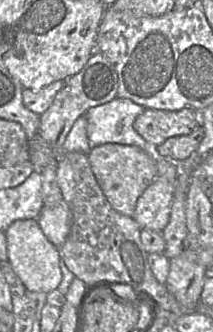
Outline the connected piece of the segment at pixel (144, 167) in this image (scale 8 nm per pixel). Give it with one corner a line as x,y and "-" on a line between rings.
106,143
90,149
88,160
103,194
114,210
133,217
136,203
145,189
156,178
157,155
152,150
118,143

